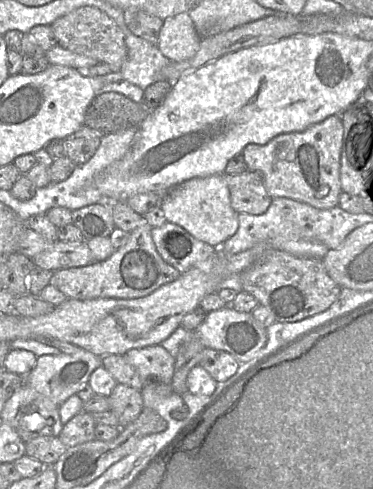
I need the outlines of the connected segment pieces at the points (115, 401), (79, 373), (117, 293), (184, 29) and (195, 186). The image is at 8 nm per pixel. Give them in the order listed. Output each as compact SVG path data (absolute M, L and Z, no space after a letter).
M117 383L108 399L109 409L117 416L120 428L132 423L143 409L140 392L125 384Z
M86 350L69 355L42 355L24 376L24 385L48 397L59 406L88 383L92 372L101 366L101 357Z
M141 215L141 224L128 233L126 242L115 249L111 256L86 266L57 270L53 273L50 284L70 299L136 299L151 294L181 275L158 253L152 238L152 229L153 227Z
M188 13L163 20L157 48L171 62L183 62L195 56L201 38Z
M225 174L193 178L167 189L159 206L168 222L177 224L196 239L214 248L231 238L238 230L238 213L232 208Z

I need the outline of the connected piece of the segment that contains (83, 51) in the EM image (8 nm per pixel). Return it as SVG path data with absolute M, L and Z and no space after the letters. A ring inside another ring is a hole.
M80 7L58 18L50 25L57 45L73 53L83 55L109 65L112 73L120 73L128 58L125 35L121 28L96 7Z

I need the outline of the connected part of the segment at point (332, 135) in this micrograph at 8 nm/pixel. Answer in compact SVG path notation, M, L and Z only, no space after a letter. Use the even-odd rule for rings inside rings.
M332 115L323 121L298 132L279 134L265 145L249 144L241 155L248 171L262 176L271 198L289 198L318 209L338 206L341 194L340 158L344 127L340 115Z

